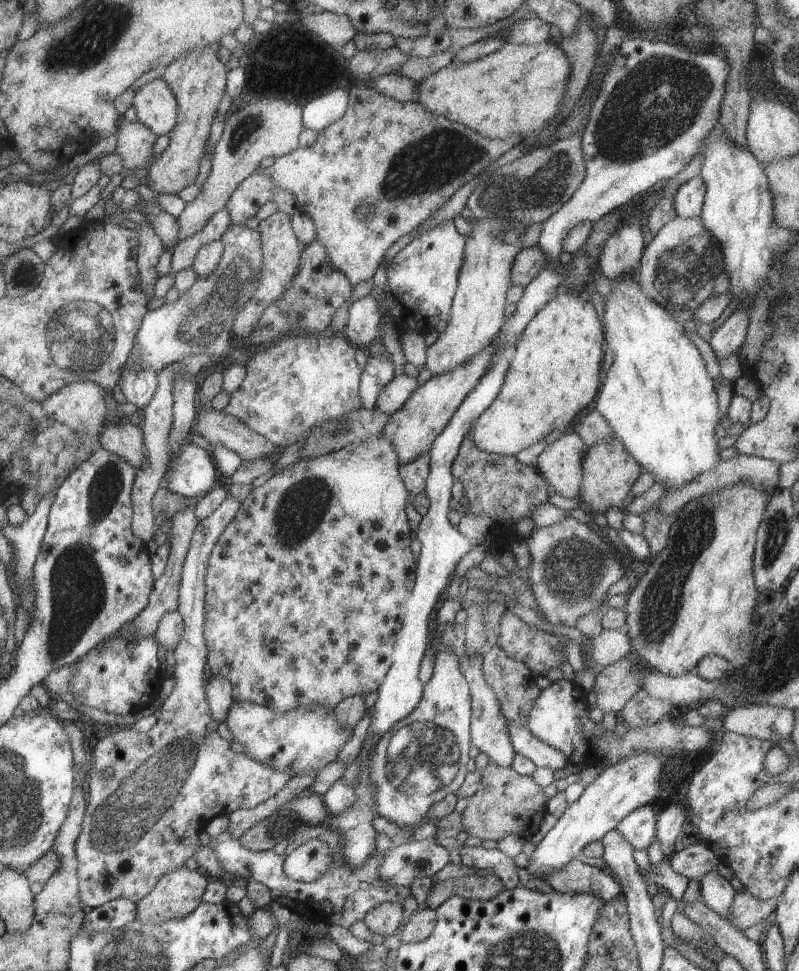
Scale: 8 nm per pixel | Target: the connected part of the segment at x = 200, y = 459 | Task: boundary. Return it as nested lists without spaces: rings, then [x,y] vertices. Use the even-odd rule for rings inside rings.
[[[184,443],[167,472],[168,490],[185,497],[204,496],[214,482],[217,482],[216,466],[210,453],[197,445]]]

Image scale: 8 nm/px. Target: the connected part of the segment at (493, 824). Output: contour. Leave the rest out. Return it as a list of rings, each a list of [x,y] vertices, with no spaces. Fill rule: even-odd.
[[[490,761],[481,770],[481,777],[481,788],[467,798],[468,803],[462,813],[463,828],[469,836],[499,841],[509,834],[516,834],[528,839],[539,830],[548,813],[546,805],[549,800],[544,795],[543,787],[531,775],[521,775],[511,766],[501,767]]]

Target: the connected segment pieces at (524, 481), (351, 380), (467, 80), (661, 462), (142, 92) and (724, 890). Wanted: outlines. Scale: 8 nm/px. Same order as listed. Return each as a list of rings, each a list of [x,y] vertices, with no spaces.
[[[465,434],[456,458],[451,466],[457,481],[465,485],[468,507],[460,513],[484,513],[494,519],[492,542],[496,546],[511,546],[513,534],[518,521],[524,517],[532,518],[532,512],[538,504],[548,502],[548,488],[543,475],[533,466],[520,463],[516,457],[497,455],[480,450],[473,441],[473,434]]]
[[[327,332],[324,335],[289,336],[280,339],[276,346],[258,347],[252,358],[243,363],[246,376],[222,411],[239,418],[256,434],[263,435],[276,446],[285,448],[288,444],[303,439],[310,429],[363,406],[362,396],[358,396],[358,384],[362,384],[360,374],[363,372],[360,372],[354,360],[354,345],[348,344],[340,335],[330,336]]]
[[[553,40],[533,45],[504,42],[500,49],[484,58],[461,65],[451,62],[418,83],[419,102],[430,112],[459,122],[483,137],[503,140],[517,135],[524,140],[551,126],[563,104],[570,73],[571,64],[567,54]]]
[[[629,275],[628,277],[621,277],[618,281],[612,281],[612,286],[614,287],[614,293],[605,301],[604,316],[600,319],[604,324],[603,331],[606,346],[612,350],[614,361],[610,370],[604,375],[601,387],[591,406],[606,418],[616,437],[620,438],[620,442],[628,450],[628,454],[642,466],[643,472],[650,472],[654,476],[658,486],[665,487],[666,490],[680,488],[680,486],[692,482],[698,474],[712,470],[722,460],[720,458],[721,448],[718,446],[719,438],[714,434],[716,428],[718,428],[718,422],[722,418],[722,412],[720,412],[720,406],[718,406],[718,395],[715,390],[715,380],[710,377],[706,370],[702,353],[700,353],[691,339],[688,338],[688,335],[683,332],[685,330],[683,329],[682,323],[675,322],[672,317],[673,314],[670,311],[667,311],[663,306],[660,306],[656,301],[647,296],[638,284],[636,276]]]
[[[162,77],[145,84],[135,92],[133,105],[138,122],[158,136],[168,135],[180,120],[178,100]]]
[[[717,870],[705,874],[700,880],[701,900],[722,918],[728,918],[732,912],[732,902],[736,892],[730,881],[721,876]]]

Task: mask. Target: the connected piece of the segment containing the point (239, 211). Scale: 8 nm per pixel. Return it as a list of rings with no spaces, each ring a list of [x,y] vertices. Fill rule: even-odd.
[[[250,175],[229,196],[224,209],[230,215],[231,225],[241,227],[253,224],[255,214],[266,202],[277,202],[277,208],[286,214],[298,212],[297,202],[290,192],[281,189],[266,175]]]

